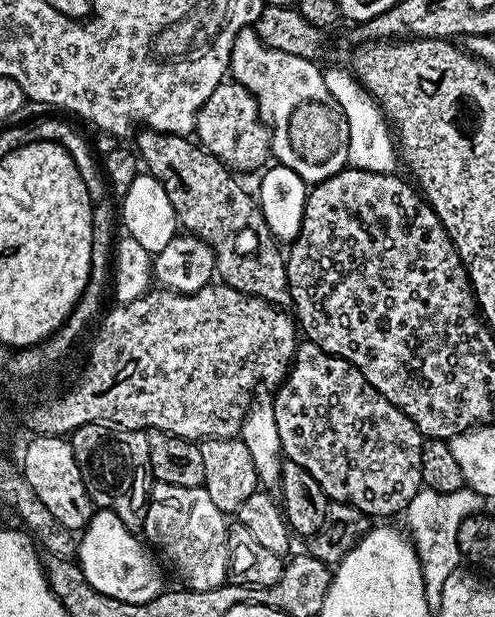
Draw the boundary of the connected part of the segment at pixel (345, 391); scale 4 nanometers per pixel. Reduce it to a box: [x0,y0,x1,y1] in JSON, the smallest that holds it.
[273,341,425,517]

